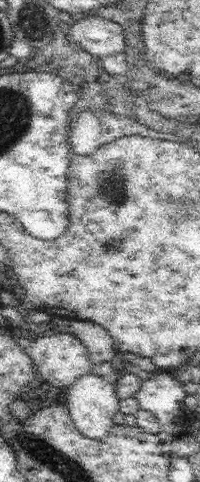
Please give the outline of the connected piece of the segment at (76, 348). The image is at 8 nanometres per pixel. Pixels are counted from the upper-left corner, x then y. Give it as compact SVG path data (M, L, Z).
M59 332L54 335L36 338L33 341L23 338L18 342L26 355L34 361L35 369L40 378L55 387L69 387L92 370L90 351L79 338L71 333Z

